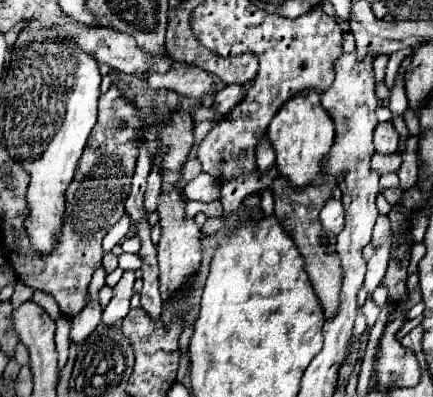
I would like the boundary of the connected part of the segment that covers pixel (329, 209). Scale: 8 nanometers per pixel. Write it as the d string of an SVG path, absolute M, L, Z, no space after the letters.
M329 199L323 207L323 229L331 231L333 235L339 235L341 229L345 225L345 211L343 211L343 203Z

